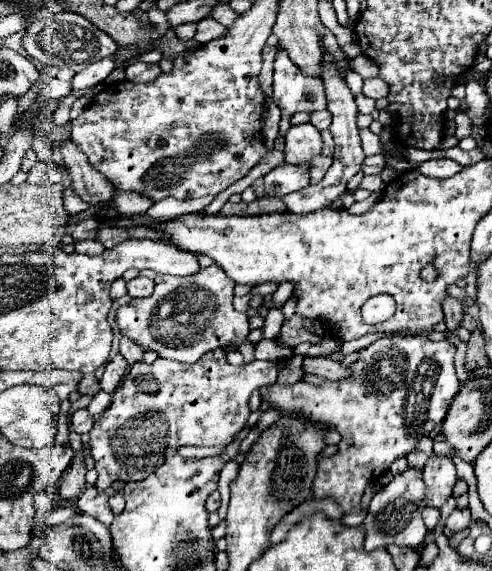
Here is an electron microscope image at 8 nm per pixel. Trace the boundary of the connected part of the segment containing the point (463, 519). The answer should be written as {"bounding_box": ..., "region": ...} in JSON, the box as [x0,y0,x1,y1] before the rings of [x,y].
{"bounding_box":[445,508,471,532],"region":[[[455,508],[449,514],[449,518],[445,520],[445,528],[449,528],[451,532],[461,532],[461,530],[465,530],[469,526],[469,522],[471,522],[469,508]]]}

